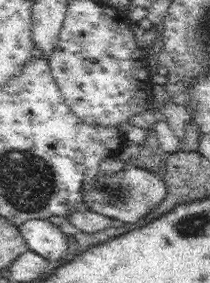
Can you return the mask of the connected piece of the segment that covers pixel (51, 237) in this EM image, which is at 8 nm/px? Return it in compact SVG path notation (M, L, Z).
M48 219L27 220L18 227L28 248L44 257L53 267L68 252L67 235Z

